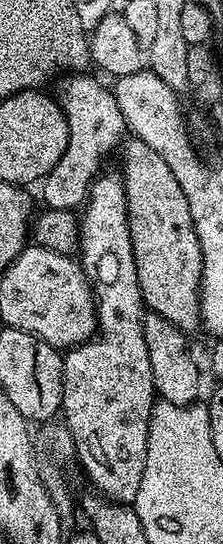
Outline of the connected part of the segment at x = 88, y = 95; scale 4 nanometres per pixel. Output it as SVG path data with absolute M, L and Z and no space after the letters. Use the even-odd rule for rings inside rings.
M76 71L60 85L58 100L60 109L66 115L68 124L68 142L66 151L62 151L62 159L54 163L54 167L44 176L39 186L44 196L43 204L50 209L79 210L85 204L88 191L93 181L101 172L100 164L126 138L126 126L122 119L122 111L118 111L116 96L111 88L100 81L95 81L84 71Z

